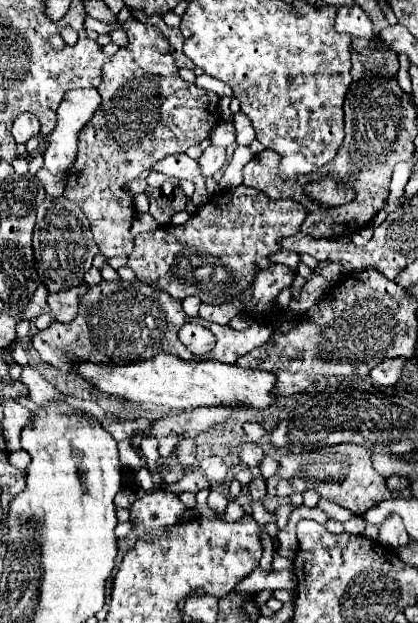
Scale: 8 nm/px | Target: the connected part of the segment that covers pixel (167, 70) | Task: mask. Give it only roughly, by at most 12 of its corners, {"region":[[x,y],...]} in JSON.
{"region":[[130,17],[64,197],[128,257],[126,181],[220,123],[170,45]]}

